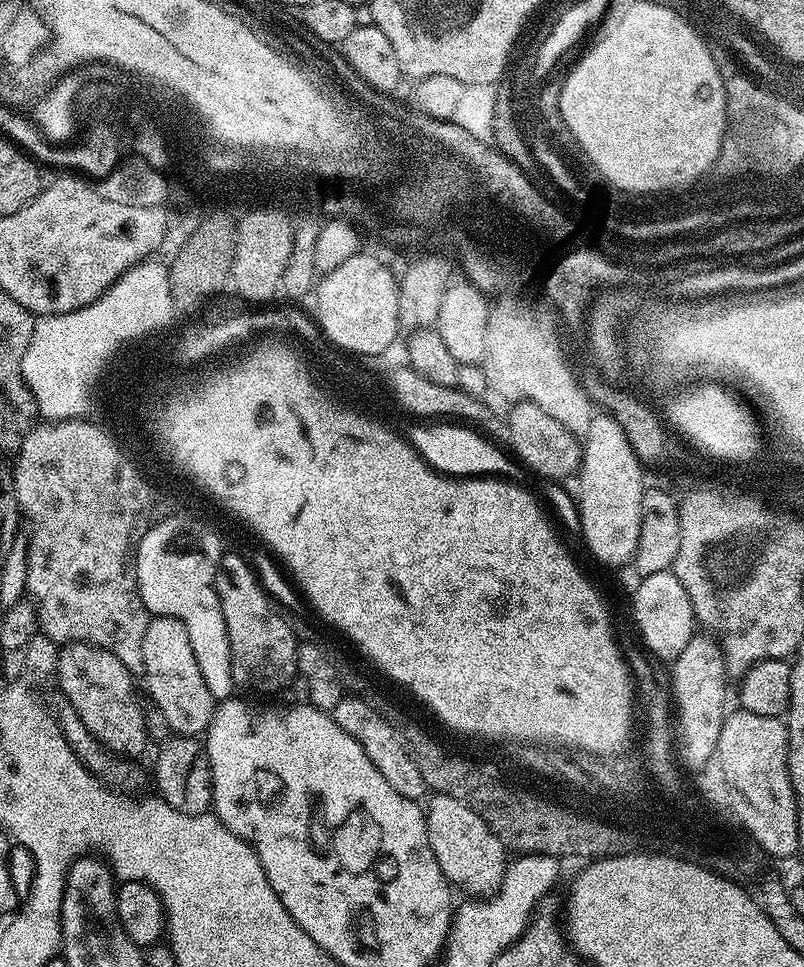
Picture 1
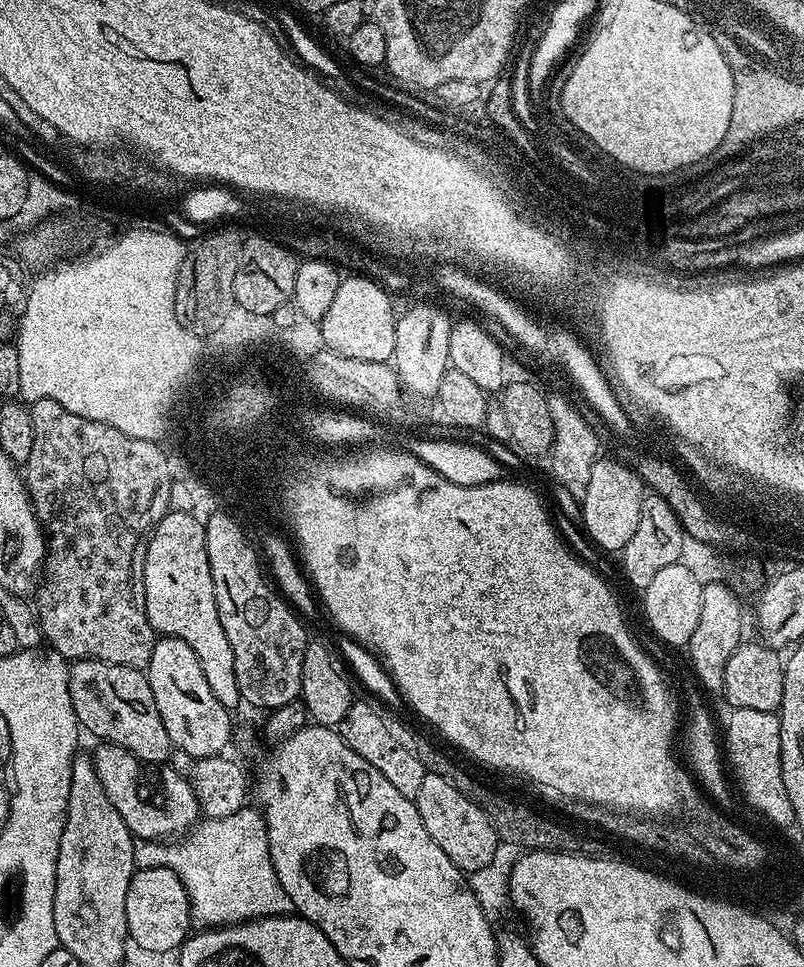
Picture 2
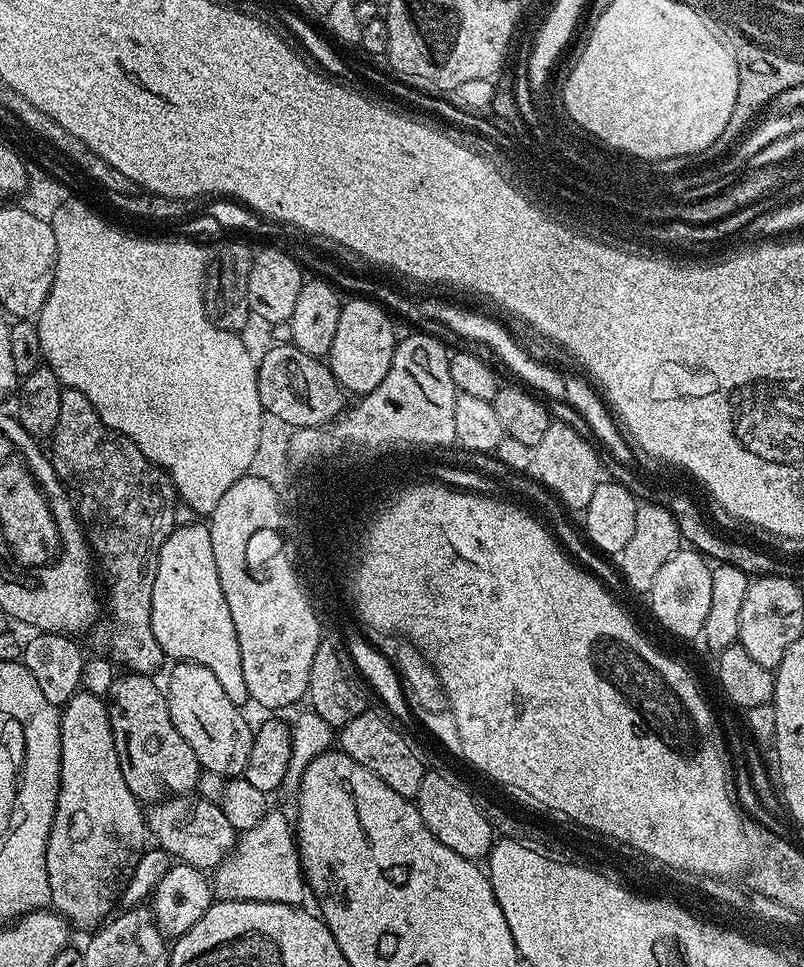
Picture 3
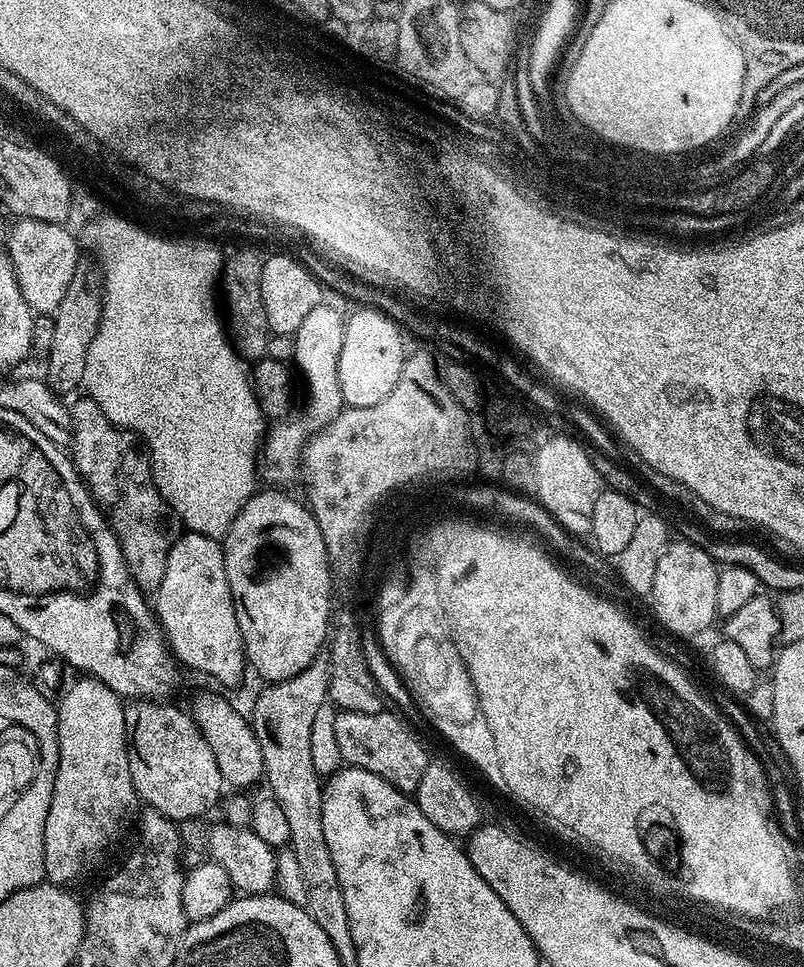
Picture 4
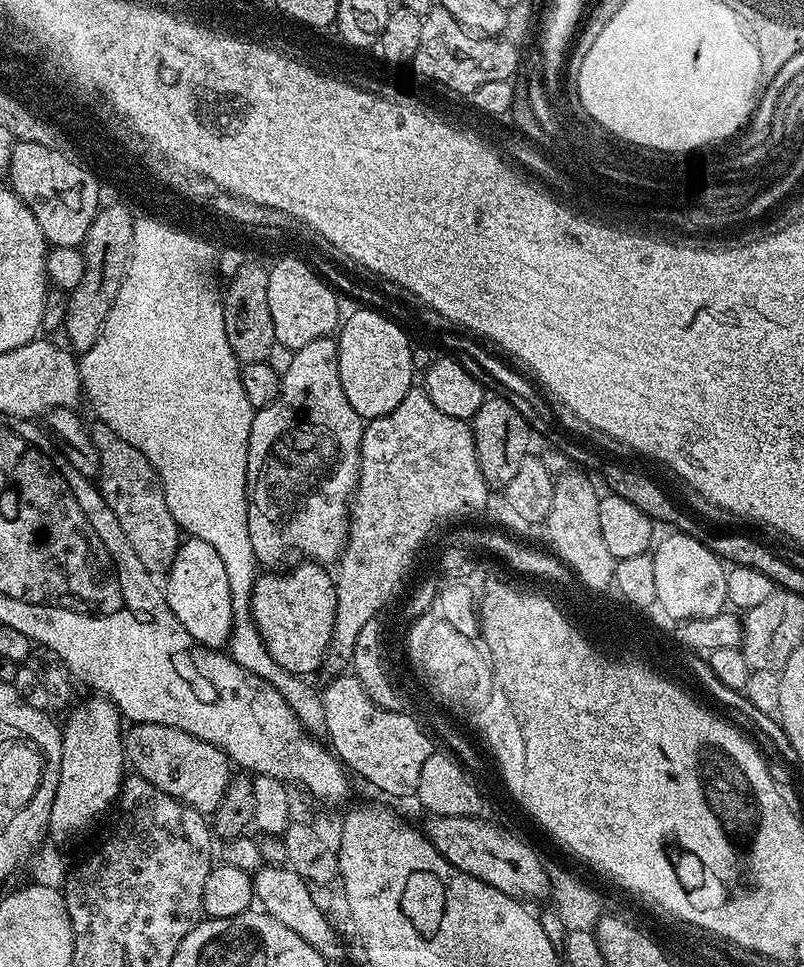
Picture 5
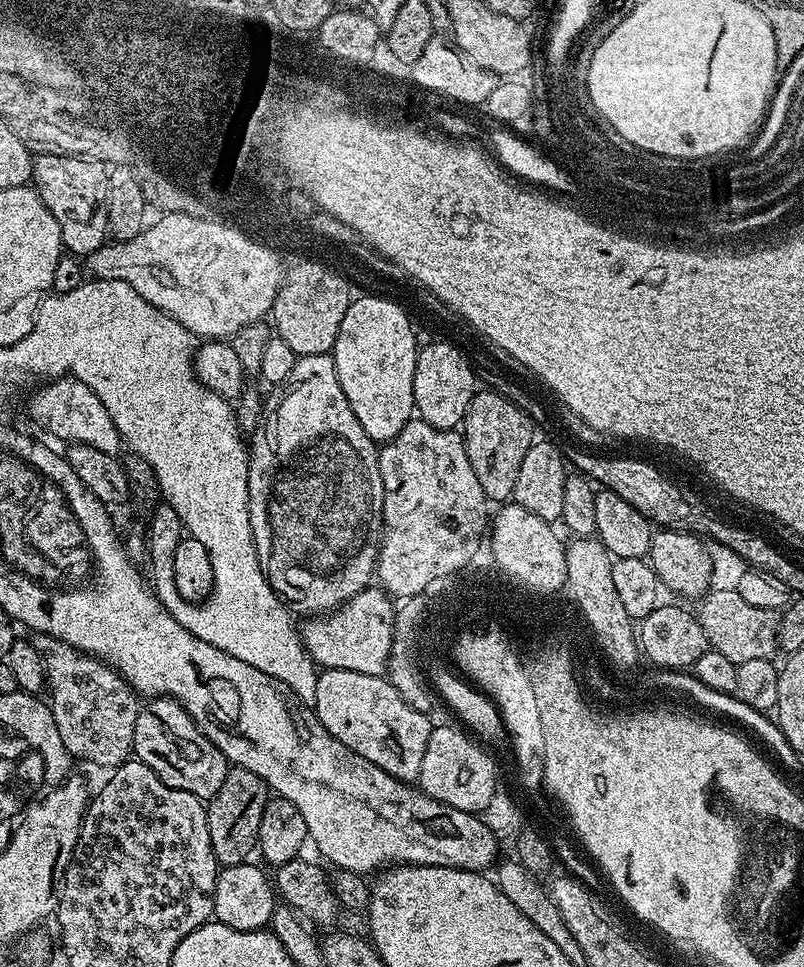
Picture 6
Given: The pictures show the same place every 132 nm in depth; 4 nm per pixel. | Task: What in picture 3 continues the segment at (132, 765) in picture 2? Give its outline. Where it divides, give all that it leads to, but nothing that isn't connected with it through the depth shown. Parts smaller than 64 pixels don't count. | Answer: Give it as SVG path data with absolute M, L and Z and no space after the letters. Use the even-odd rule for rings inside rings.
M199 794L173 796L153 803L146 812L146 828L151 839L153 836L170 855L176 856L172 858L179 863L205 870L214 870L228 857L238 835L219 803L208 801Z

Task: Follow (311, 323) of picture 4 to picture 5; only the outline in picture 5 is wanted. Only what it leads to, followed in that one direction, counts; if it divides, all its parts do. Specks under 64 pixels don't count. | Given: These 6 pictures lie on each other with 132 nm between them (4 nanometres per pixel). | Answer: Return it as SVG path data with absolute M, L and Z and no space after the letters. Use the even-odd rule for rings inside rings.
M323 336L306 346L297 348L293 354L293 362L286 370L280 381L280 393L276 400L264 408L255 409L252 425L250 426L250 442L248 443L248 461L246 462L246 482L248 483L248 533L250 546L254 546L257 565L272 564L283 558L287 552L297 552L300 558L325 566L332 566L340 559L344 552L344 545L348 543L348 522L350 519L350 501L356 490L356 483L360 480L360 447L365 421L350 406L346 398L346 390L340 385L340 345L332 336Z

